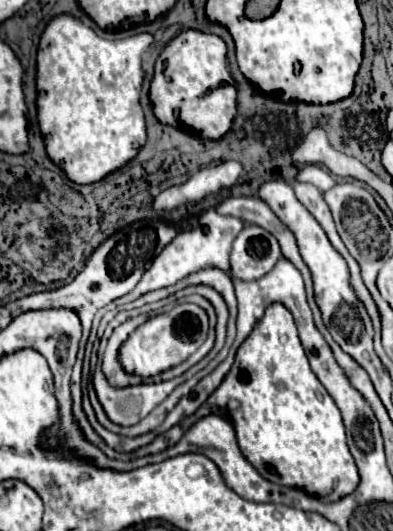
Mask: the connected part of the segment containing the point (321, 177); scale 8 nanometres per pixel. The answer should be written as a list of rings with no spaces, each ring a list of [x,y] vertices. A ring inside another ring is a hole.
[[[307,165],[307,167],[303,167],[303,169],[299,171],[299,175],[297,175],[297,181],[311,183],[311,185],[315,185],[315,187],[321,189],[321,191],[327,191],[327,189],[331,189],[331,187],[335,185],[333,177],[331,177],[325,169],[321,169],[321,167],[317,167],[317,165]]]

